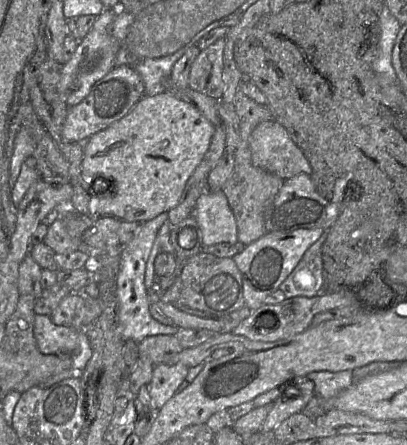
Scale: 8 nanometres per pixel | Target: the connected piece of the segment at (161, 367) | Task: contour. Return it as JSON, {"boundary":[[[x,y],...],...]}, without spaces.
{"boundary":[[[157,364],[154,366],[149,383],[150,396],[158,409],[161,409],[176,393],[186,379],[188,367],[183,364]]]}

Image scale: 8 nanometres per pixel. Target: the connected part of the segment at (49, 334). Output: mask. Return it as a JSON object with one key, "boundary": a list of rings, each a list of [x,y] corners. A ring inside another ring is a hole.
{"boundary":[[[35,314],[34,336],[38,349],[46,355],[67,355],[72,359],[72,368],[81,377],[88,361],[92,357],[90,340],[85,332],[77,331],[72,326],[58,326],[50,316]],[[78,343],[78,353],[68,354],[60,346]]]}

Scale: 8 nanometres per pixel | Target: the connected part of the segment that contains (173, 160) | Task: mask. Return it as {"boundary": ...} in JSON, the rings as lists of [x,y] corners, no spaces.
{"boundary":[[[165,90],[145,95],[127,115],[84,142],[84,182],[101,184],[101,190],[112,188],[112,195],[102,195],[95,184],[90,188],[88,215],[143,223],[169,212],[178,204],[214,133],[215,126],[192,104]]]}

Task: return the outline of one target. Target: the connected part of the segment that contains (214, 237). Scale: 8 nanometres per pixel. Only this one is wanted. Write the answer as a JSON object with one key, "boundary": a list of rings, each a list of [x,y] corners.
{"boundary":[[[205,190],[197,200],[194,216],[205,247],[238,241],[237,224],[223,190]]]}

